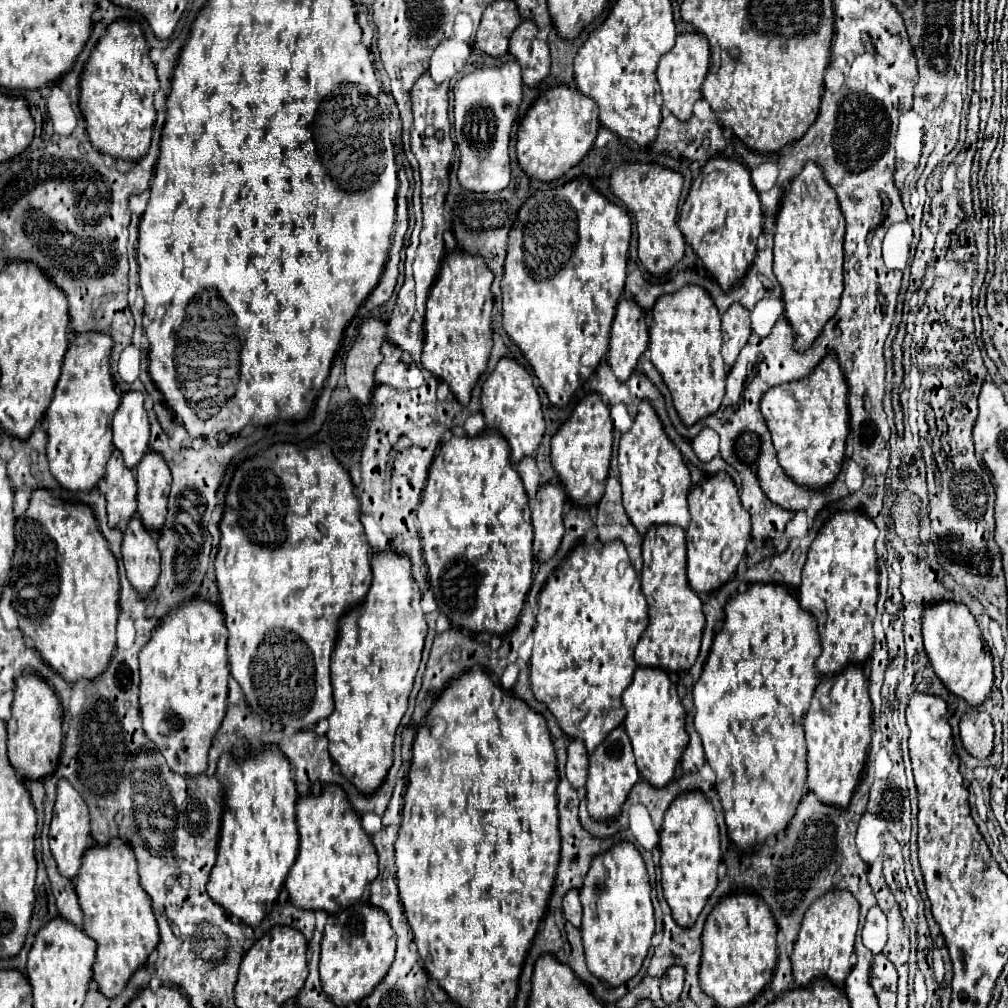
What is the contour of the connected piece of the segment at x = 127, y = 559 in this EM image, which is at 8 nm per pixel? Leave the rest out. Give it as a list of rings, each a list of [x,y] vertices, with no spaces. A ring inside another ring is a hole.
[[[134,516],[124,530],[122,562],[130,584],[140,594],[148,594],[160,574],[160,552],[140,516]]]

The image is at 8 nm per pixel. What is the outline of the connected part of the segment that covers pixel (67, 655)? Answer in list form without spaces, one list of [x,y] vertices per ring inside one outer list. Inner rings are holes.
[[[38,488],[30,494],[30,506],[24,518],[16,520],[16,548],[12,556],[12,608],[18,612],[20,630],[34,642],[34,648],[64,680],[92,680],[102,674],[116,648],[118,622],[118,568],[108,542],[98,530],[96,516],[88,504],[62,502],[50,490]]]

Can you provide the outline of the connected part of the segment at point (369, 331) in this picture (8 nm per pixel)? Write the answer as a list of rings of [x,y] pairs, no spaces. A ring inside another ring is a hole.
[[[366,320],[360,326],[358,338],[350,348],[344,364],[346,386],[360,402],[370,402],[374,390],[374,370],[382,362],[380,346],[386,338],[386,322],[382,320]]]

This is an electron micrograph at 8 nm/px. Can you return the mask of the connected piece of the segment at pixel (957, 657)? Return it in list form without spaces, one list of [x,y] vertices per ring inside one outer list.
[[[942,602],[926,608],[922,618],[922,636],[926,654],[940,682],[968,706],[980,708],[992,694],[994,672],[988,644],[984,642],[982,632],[968,608],[954,602]]]

